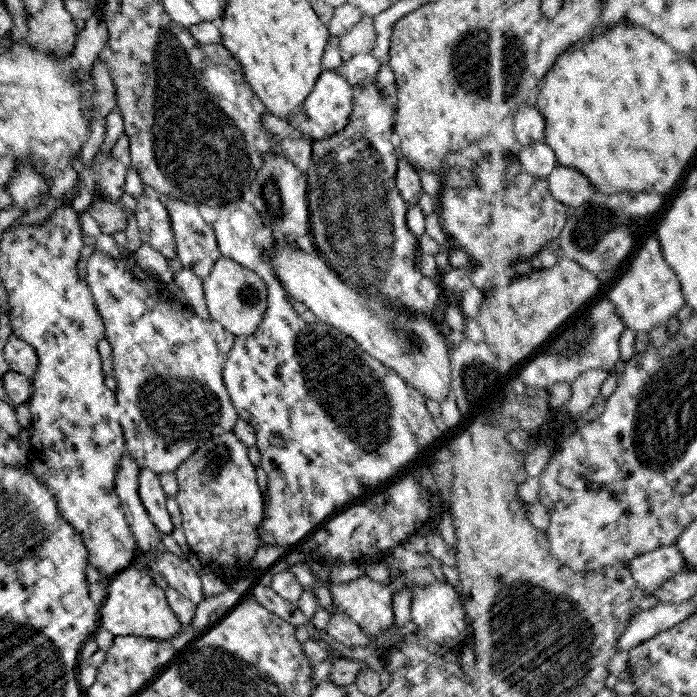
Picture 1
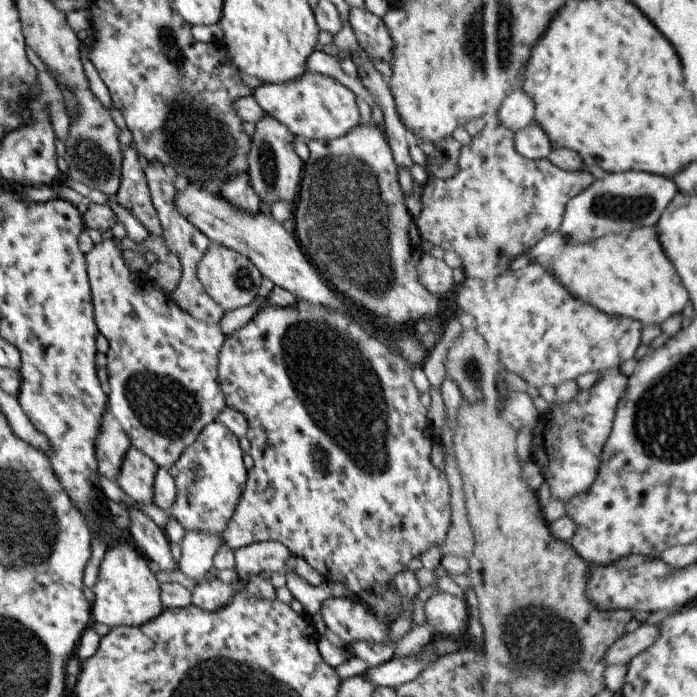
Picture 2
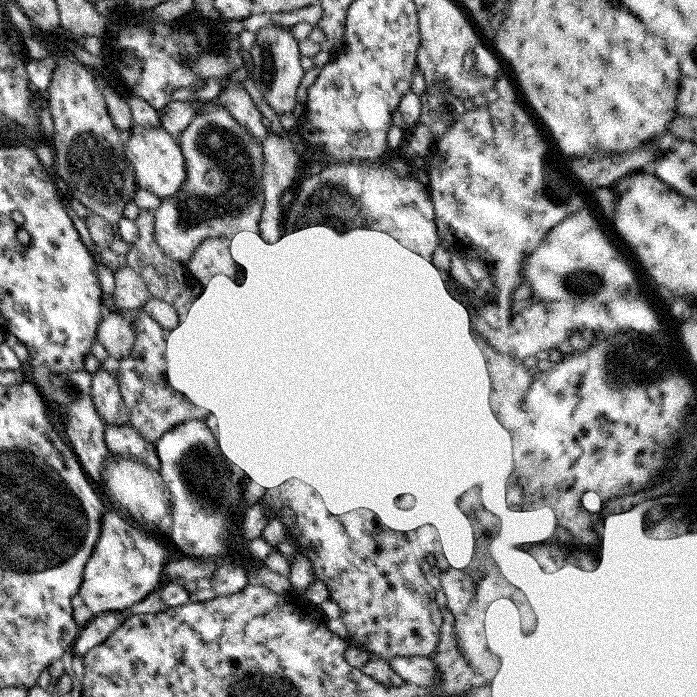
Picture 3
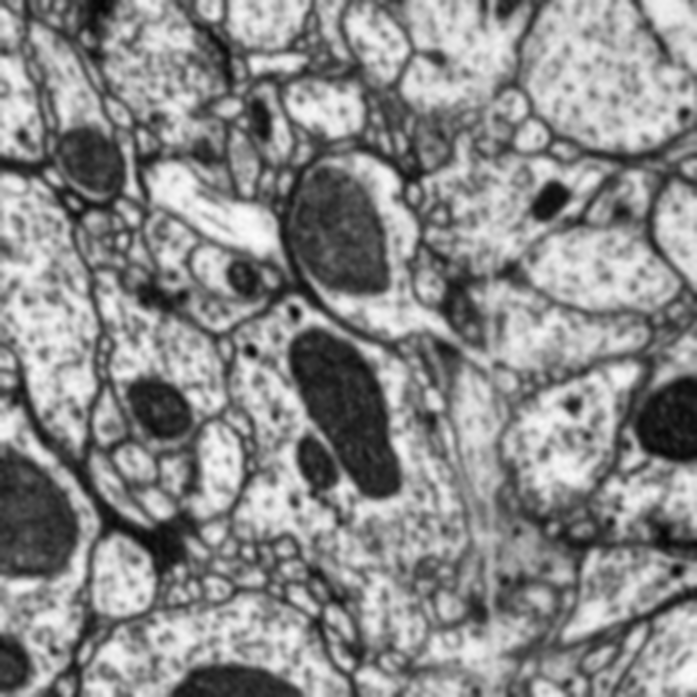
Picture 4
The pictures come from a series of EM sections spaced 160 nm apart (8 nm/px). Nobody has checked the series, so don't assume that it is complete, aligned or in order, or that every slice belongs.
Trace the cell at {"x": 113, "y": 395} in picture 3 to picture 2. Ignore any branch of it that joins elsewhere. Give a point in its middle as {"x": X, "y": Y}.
{"x": 112, "y": 444}

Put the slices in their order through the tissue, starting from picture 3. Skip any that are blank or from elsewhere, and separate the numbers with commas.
3, 4, 2, 1

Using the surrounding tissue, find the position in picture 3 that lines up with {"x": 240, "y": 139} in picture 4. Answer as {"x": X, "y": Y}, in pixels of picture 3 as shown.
{"x": 250, "y": 132}

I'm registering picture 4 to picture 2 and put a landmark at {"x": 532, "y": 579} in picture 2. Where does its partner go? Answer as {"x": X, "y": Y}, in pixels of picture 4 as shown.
{"x": 532, "y": 579}

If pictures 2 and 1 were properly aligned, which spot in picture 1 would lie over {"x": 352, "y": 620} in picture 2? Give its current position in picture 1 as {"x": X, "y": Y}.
{"x": 344, "y": 612}

